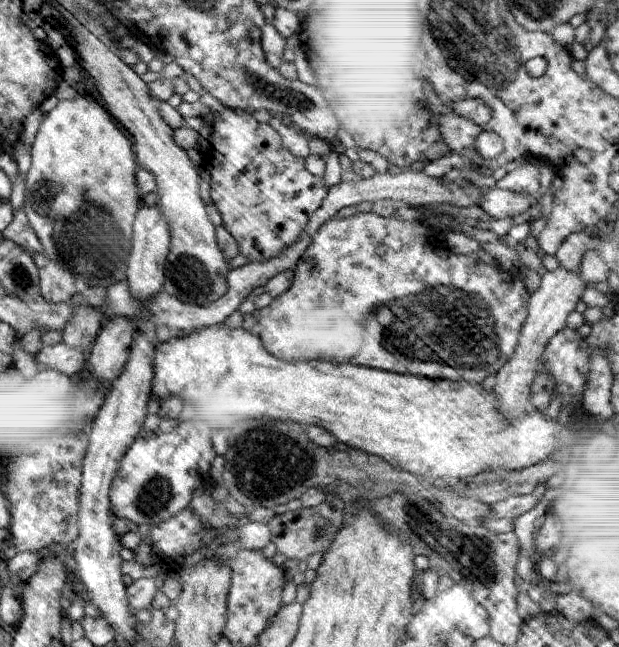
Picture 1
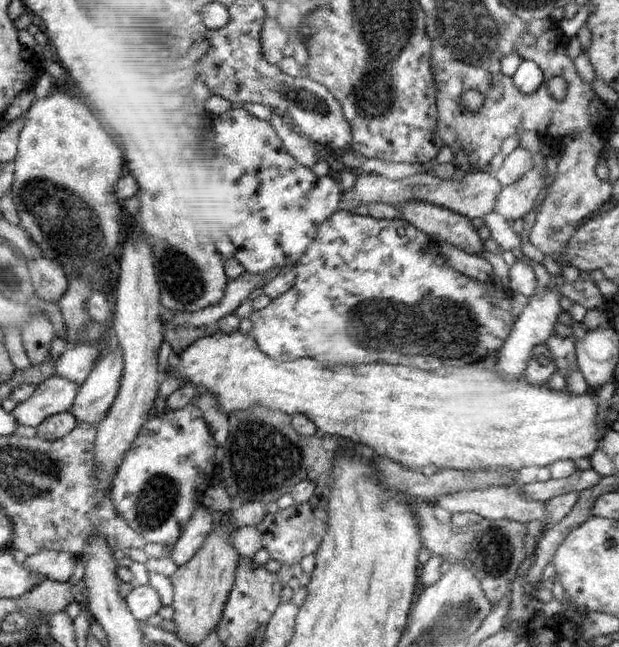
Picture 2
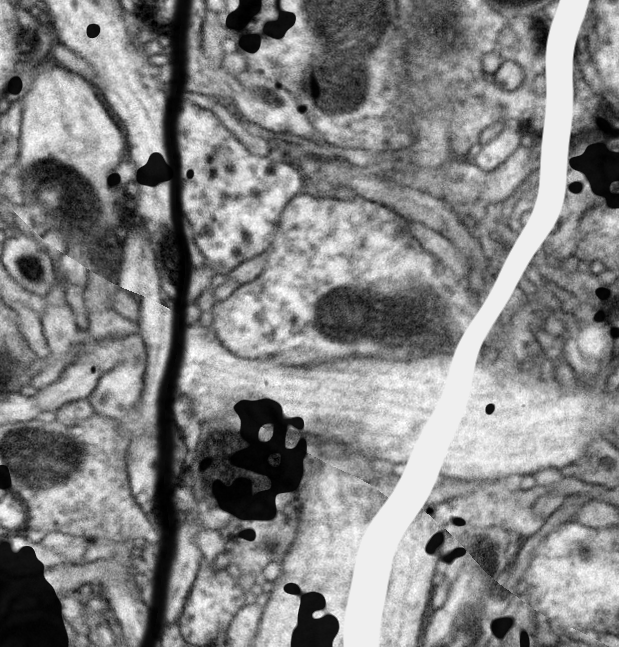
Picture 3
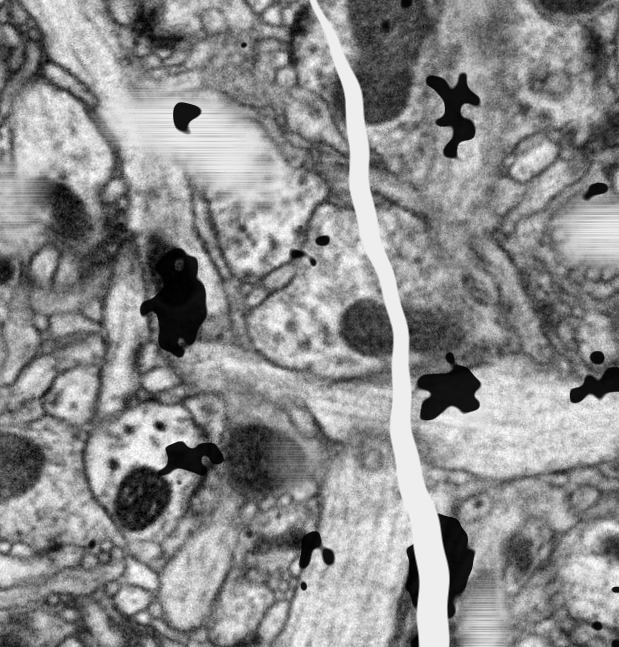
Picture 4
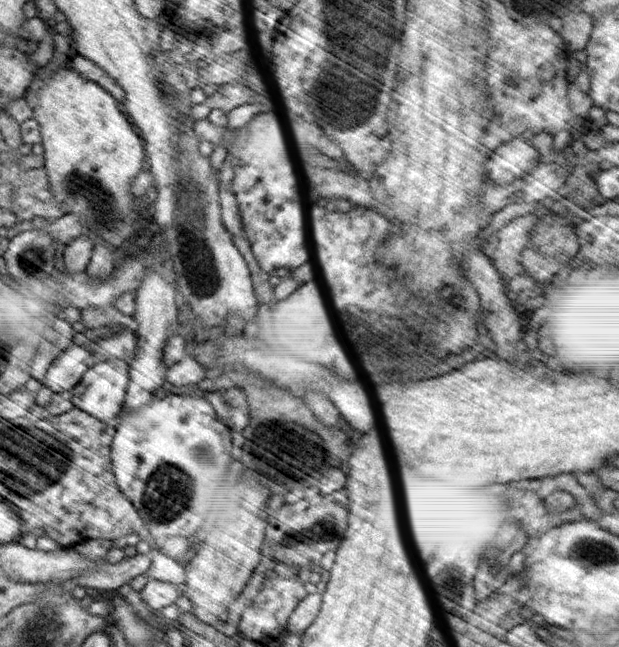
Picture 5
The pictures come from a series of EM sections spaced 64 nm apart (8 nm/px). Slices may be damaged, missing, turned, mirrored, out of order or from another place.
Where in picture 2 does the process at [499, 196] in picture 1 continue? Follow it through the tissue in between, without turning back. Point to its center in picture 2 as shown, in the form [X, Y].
[513, 202]

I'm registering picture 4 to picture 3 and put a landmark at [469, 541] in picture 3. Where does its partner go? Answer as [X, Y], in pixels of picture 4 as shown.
[499, 537]

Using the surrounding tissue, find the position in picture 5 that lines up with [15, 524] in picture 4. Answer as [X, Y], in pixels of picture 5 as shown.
[41, 518]

